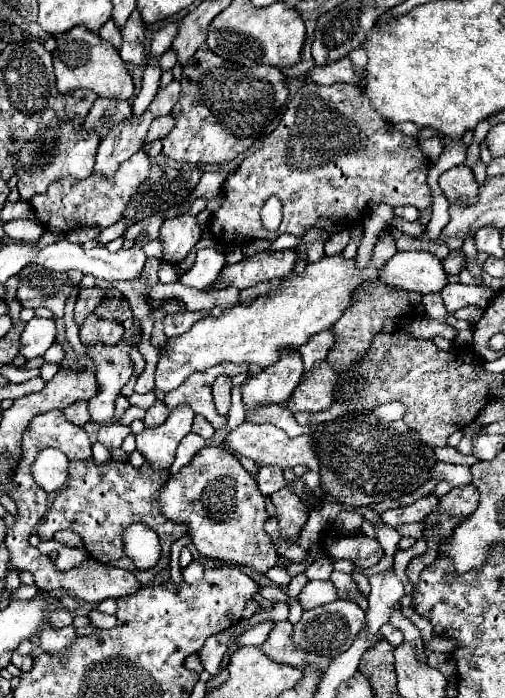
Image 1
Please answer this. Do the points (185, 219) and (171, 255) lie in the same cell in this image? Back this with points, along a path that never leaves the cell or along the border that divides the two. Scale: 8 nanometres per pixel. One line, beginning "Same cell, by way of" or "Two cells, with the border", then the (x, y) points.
Same cell, by way of (179, 237)

